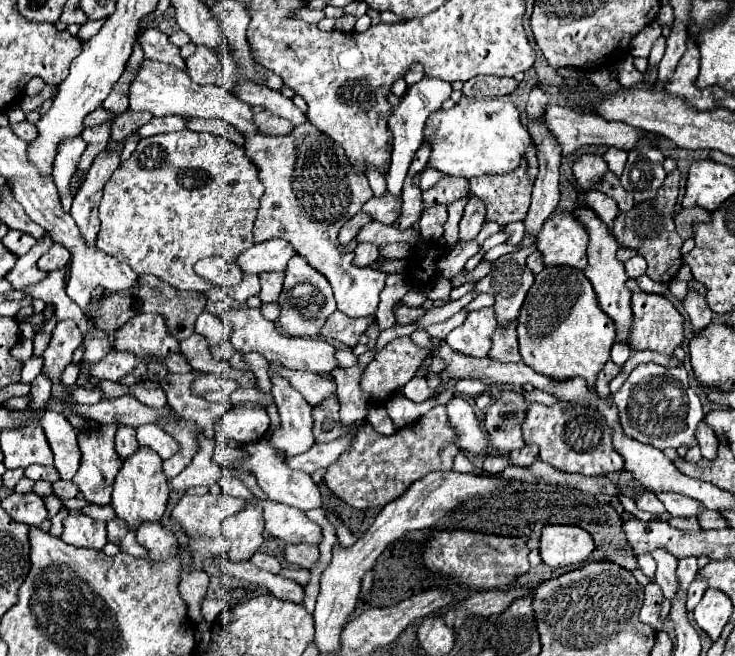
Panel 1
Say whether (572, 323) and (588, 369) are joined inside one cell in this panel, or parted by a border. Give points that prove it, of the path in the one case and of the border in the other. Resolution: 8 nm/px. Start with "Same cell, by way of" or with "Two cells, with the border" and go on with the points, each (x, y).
Same cell, by way of (580, 346)

